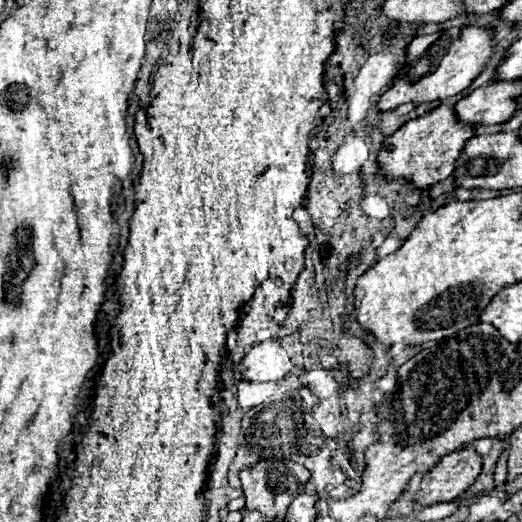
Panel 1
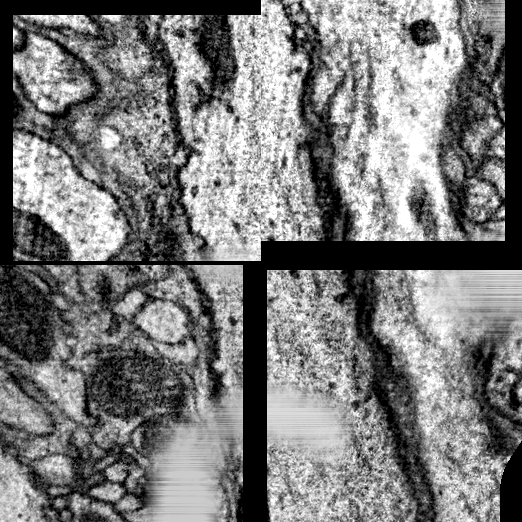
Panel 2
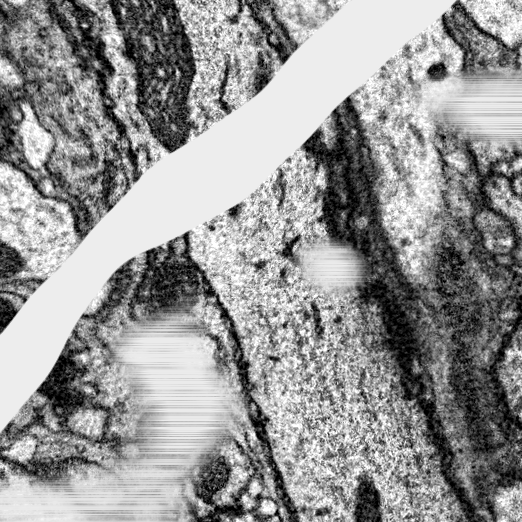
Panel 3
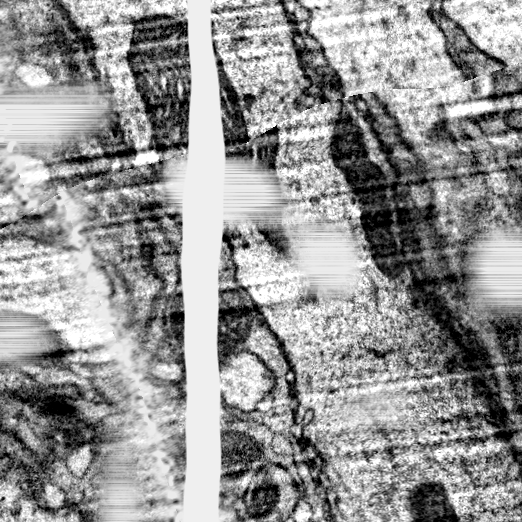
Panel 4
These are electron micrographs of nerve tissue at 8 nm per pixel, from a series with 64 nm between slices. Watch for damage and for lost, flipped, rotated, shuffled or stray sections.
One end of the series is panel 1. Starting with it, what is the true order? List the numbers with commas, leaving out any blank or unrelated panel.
1, 2, 3, 4

